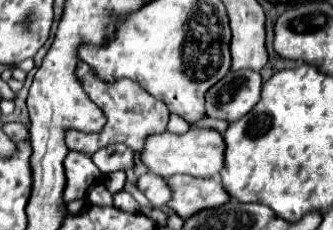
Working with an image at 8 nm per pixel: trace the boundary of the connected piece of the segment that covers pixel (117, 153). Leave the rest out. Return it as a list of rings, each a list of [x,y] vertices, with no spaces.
[[[121,143],[117,145],[107,145],[101,151],[97,151],[97,155],[93,155],[93,161],[97,163],[97,167],[107,175],[113,171],[127,171],[135,167],[135,159],[133,159],[133,151]]]

